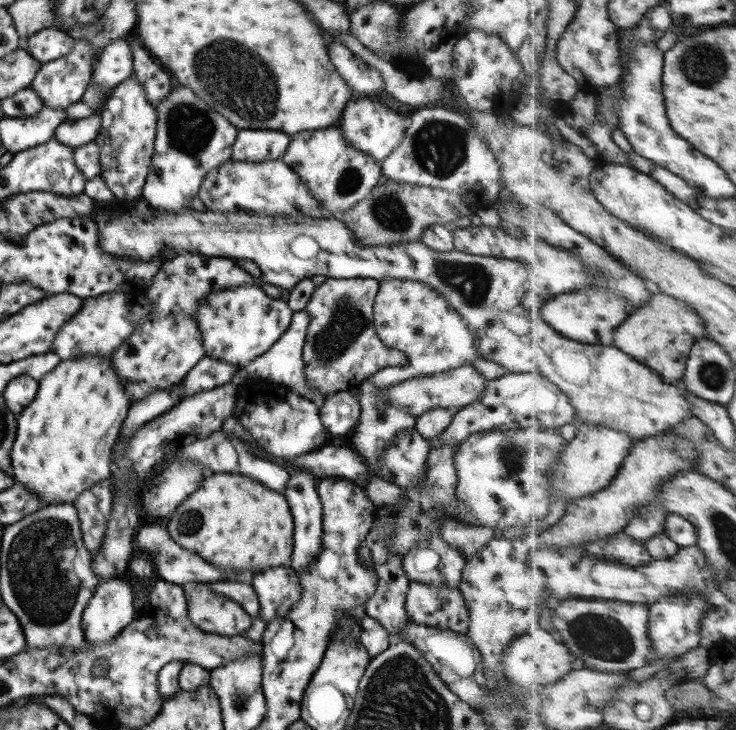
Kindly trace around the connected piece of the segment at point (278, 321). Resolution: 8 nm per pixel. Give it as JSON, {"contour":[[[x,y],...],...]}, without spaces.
{"contour":[[[258,284],[211,293],[202,301],[197,313],[205,357],[244,367],[280,340],[291,324],[292,316],[287,302],[270,298]]]}

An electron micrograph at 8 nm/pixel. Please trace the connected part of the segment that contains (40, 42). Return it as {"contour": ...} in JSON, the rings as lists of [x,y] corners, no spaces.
{"contour":[[[52,27],[34,32],[25,48],[36,60],[46,63],[68,55],[76,41],[68,32]]]}

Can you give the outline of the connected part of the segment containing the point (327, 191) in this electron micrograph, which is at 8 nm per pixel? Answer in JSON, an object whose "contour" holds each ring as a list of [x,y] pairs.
{"contour":[[[339,128],[296,134],[281,159],[308,186],[310,194],[320,202],[320,206],[337,217],[342,217],[346,210],[368,197],[370,191],[384,179],[380,162],[348,146]]]}

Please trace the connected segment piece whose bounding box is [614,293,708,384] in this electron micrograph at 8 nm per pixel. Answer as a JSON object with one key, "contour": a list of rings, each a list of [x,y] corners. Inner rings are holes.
{"contour":[[[657,293],[653,296],[652,301],[649,302],[649,306],[639,308],[624,325],[620,326],[620,329],[616,332],[616,338],[614,338],[614,346],[624,350],[639,362],[651,366],[665,378],[667,383],[681,384],[685,378],[694,346],[701,339],[706,339],[706,336],[708,336],[706,322],[696,308],[674,296]]]}

